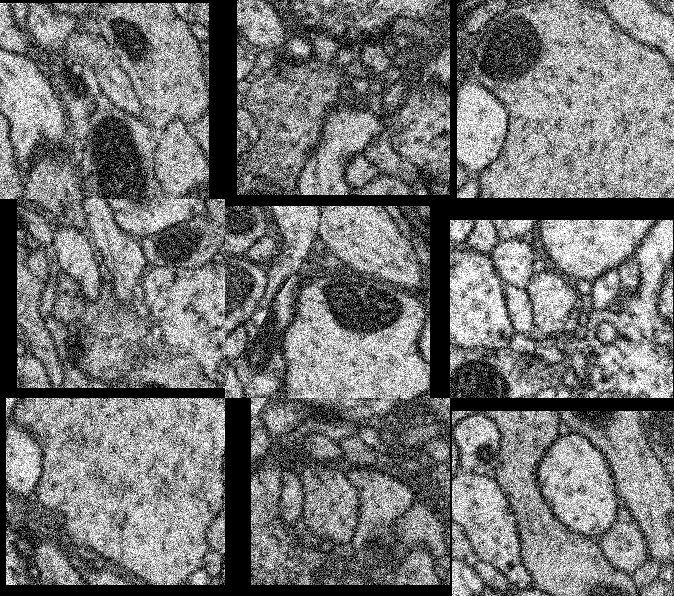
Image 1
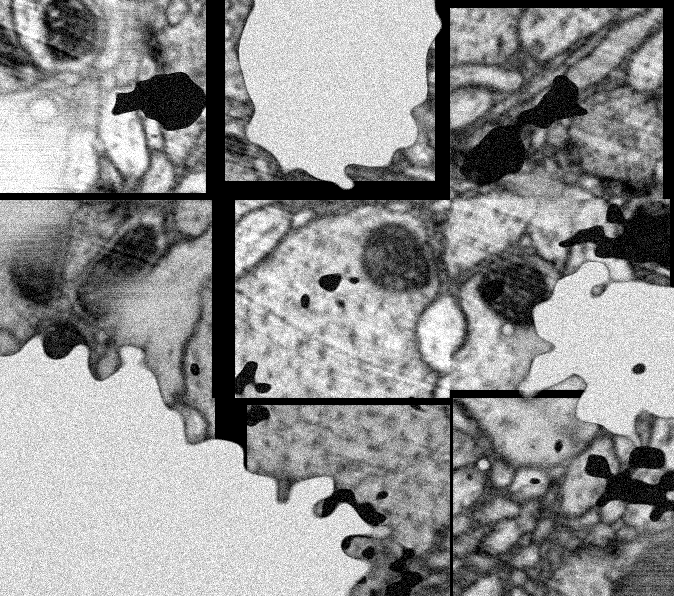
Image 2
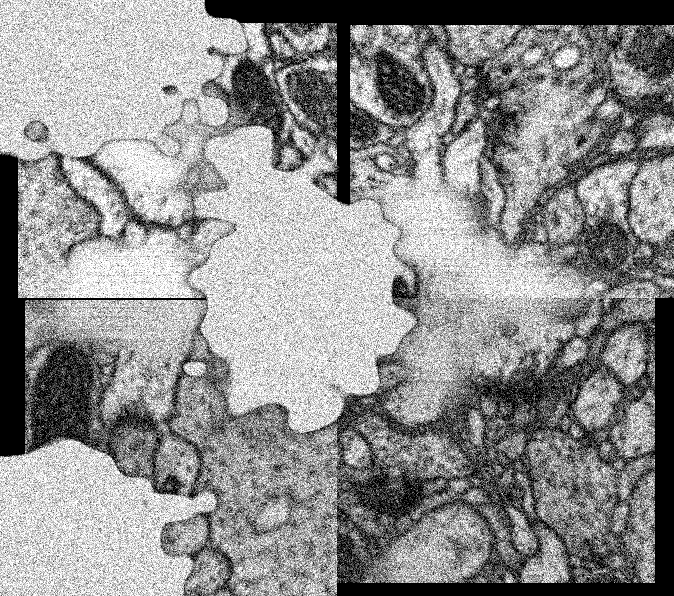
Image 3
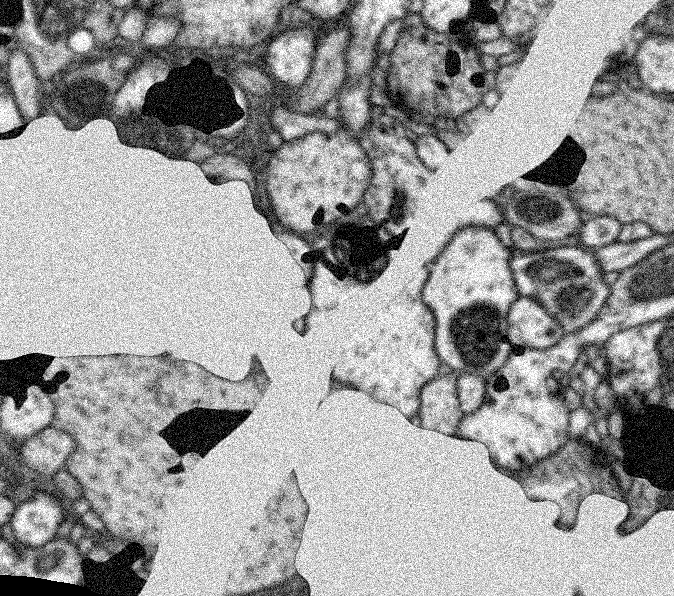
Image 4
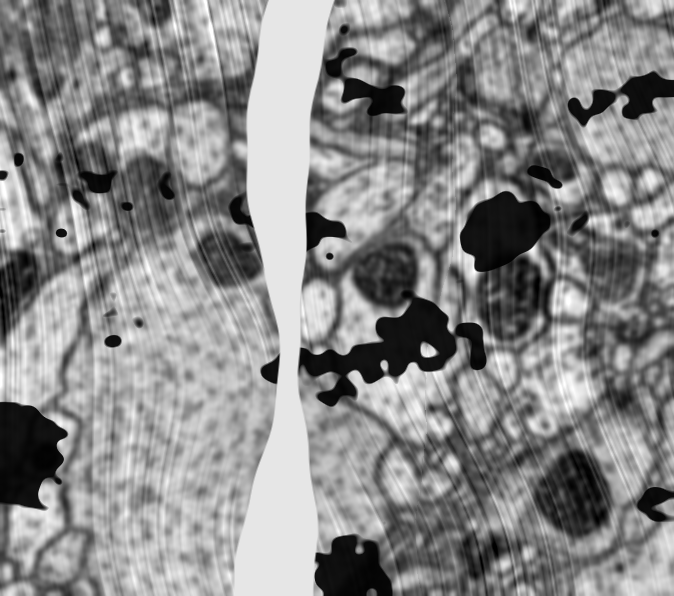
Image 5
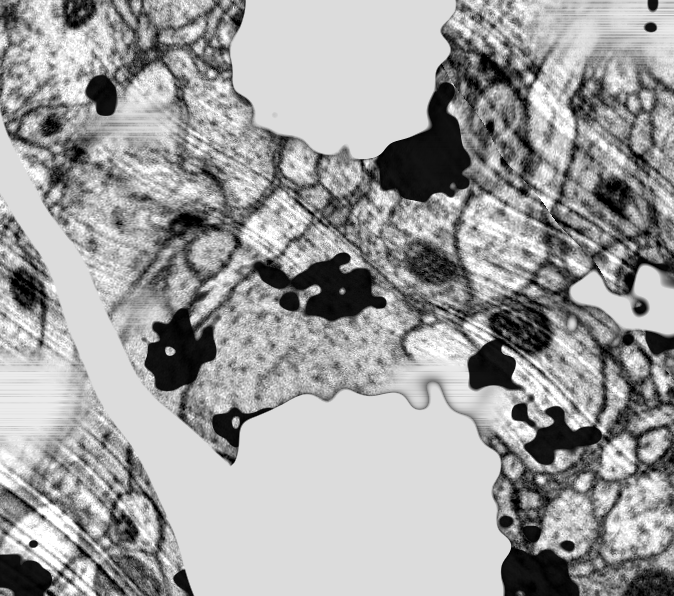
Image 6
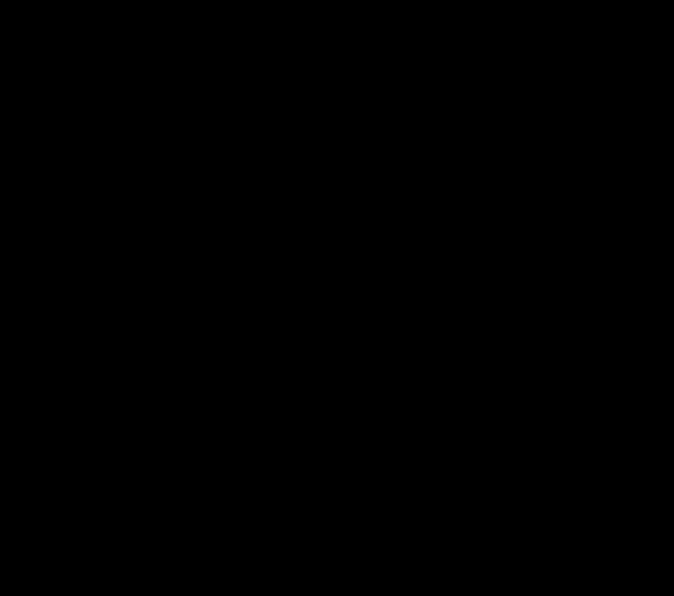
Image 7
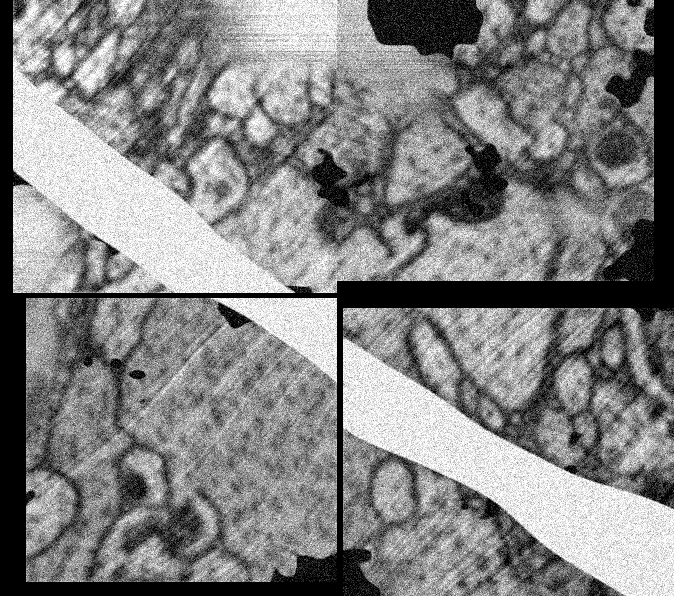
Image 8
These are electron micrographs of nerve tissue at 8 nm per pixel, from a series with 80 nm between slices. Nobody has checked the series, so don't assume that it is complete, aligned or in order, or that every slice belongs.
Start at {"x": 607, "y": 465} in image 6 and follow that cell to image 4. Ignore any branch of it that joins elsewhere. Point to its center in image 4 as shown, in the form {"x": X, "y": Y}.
{"x": 469, "y": 387}

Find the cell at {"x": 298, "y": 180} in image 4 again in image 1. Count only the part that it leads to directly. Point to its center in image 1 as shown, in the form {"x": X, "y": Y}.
{"x": 358, "y": 232}

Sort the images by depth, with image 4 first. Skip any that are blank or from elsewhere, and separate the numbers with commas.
4, 5, 2, 3, 1, 8, 6

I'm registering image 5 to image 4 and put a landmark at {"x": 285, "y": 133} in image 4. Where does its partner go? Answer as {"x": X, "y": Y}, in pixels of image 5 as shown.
{"x": 328, "y": 175}

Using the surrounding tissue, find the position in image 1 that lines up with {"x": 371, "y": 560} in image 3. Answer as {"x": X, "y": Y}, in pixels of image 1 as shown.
{"x": 478, "y": 51}

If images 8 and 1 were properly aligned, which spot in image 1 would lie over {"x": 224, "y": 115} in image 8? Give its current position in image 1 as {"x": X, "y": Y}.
{"x": 397, "y": 513}

